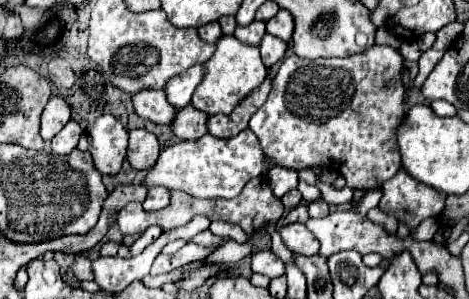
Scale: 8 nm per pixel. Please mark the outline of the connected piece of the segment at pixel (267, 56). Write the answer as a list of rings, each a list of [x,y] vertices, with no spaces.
[[[267,33],[267,35],[263,37],[259,49],[261,49],[263,65],[265,65],[267,69],[271,69],[279,59],[283,59],[283,53],[285,53],[285,49],[287,49],[287,43]]]

